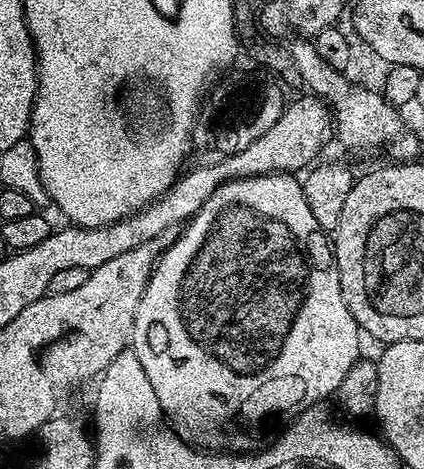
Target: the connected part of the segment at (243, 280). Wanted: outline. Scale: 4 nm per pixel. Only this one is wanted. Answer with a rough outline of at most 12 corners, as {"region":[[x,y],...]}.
{"region":[[292,172],[222,181],[131,352],[190,438],[336,394],[363,337]]}

